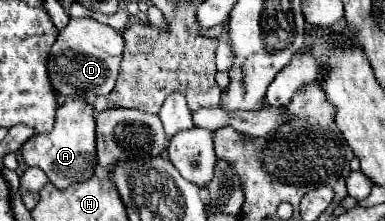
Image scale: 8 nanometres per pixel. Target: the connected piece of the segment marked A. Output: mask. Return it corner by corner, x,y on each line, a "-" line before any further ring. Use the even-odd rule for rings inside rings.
66,99
58,111
54,129
50,133
34,135
22,145
22,157
28,167
44,169
50,183
64,191
74,183
88,181
96,169
96,123
94,123
94,109
82,99

